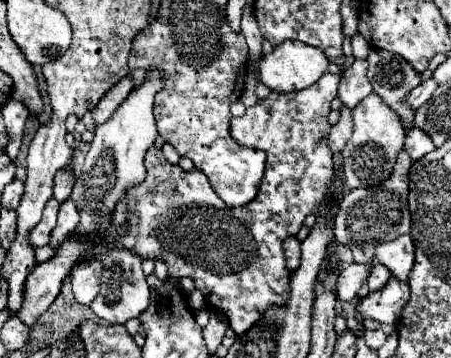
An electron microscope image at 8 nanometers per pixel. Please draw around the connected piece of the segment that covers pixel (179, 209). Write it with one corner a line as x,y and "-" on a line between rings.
325,73
309,89
301,89
297,93
271,91
269,97
259,99
257,105
249,107
243,117
231,119
231,135
239,145
263,149
267,153
267,167
257,197
247,205
229,209
217,195
213,195
213,189
205,175
199,175
197,169
183,171
179,165
171,165
165,159
163,151
153,145
145,153
145,181
127,189
111,215
115,227
123,223
129,225
127,233
117,239
113,247
133,251
135,245
135,253
141,259
165,261
169,267
169,277
191,277
195,281
195,287
203,293
209,305
207,309
223,313
235,335
243,335
245,331
249,331
271,305
285,305
291,289
291,273
285,265
281,243
285,237
299,233
305,217
311,215
327,195
325,191
329,189
333,175
333,155
327,147
327,135
331,129
331,125
327,123
327,115
331,111
331,101
337,97
337,81
339,75

